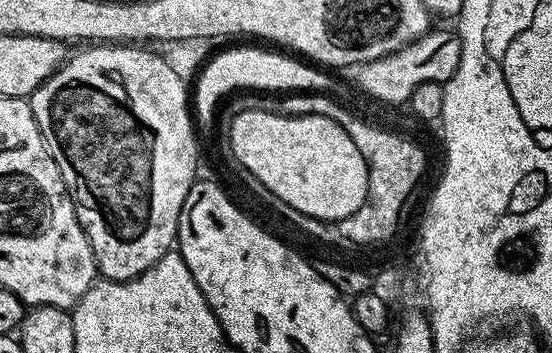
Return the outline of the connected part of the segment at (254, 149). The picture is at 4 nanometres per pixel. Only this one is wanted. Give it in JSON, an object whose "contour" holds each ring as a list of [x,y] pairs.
{"contour":[[[244,111],[233,116],[230,147],[244,167],[291,208],[313,218],[340,221],[351,217],[369,195],[369,170],[355,141],[325,115],[276,115],[270,111]]]}

